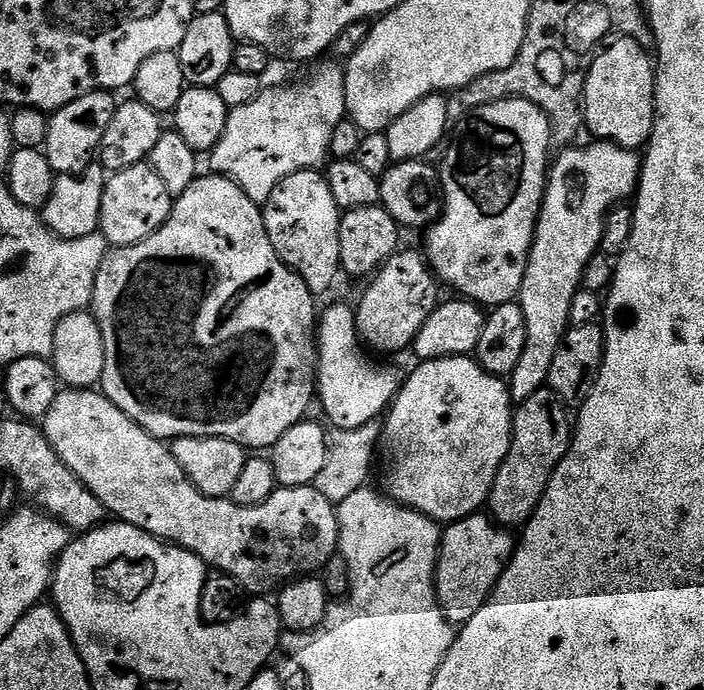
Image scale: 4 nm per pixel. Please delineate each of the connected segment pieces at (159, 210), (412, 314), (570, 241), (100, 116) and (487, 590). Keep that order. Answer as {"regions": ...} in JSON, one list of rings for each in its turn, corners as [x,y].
{"regions":[[[[148,163],[135,164],[105,179],[99,233],[112,248],[134,246],[154,234],[168,221],[174,197]]],[[[404,252],[396,253],[385,262],[379,272],[371,277],[368,289],[355,305],[356,330],[360,339],[369,349],[377,348],[380,352],[400,352],[411,349],[416,340],[418,330],[422,330],[422,322],[430,318],[435,310],[438,297],[436,297],[436,284],[438,277],[432,271],[425,253]]],[[[592,142],[589,148],[568,146],[560,157],[555,157],[546,181],[544,202],[540,209],[540,217],[536,219],[536,236],[532,240],[532,250],[528,253],[528,265],[524,281],[520,287],[518,303],[526,318],[526,338],[528,345],[522,350],[522,358],[518,358],[518,366],[510,377],[512,399],[523,402],[540,388],[545,387],[550,374],[550,366],[554,362],[556,348],[562,342],[564,333],[570,325],[570,302],[574,294],[581,291],[580,279],[586,270],[586,262],[601,251],[604,241],[604,217],[613,208],[623,205],[624,200],[633,195],[640,183],[641,157],[631,148],[619,148],[607,142]]],[[[91,92],[70,102],[70,106],[62,106],[57,112],[51,113],[42,151],[50,162],[53,173],[61,176],[79,174],[93,163],[100,151],[102,134],[106,134],[106,126],[110,126],[110,118],[114,118],[116,113],[117,103],[117,97],[113,93]]],[[[484,514],[470,515],[443,529],[440,554],[436,558],[436,601],[443,608],[444,617],[454,626],[463,626],[482,610],[500,575],[512,561],[518,540],[508,532],[511,531],[507,527]]]]}

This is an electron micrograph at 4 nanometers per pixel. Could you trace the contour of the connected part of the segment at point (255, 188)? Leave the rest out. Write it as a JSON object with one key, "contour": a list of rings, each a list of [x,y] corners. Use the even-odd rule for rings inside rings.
{"contour":[[[319,64],[315,65],[317,68],[301,84],[288,84],[285,88],[265,87],[258,98],[254,98],[254,102],[231,109],[226,130],[220,142],[212,148],[211,171],[234,181],[255,204],[263,206],[278,182],[290,174],[319,169],[319,164],[323,165],[329,159],[328,147],[330,137],[334,135],[334,126],[346,119],[346,82],[341,65]]]}

